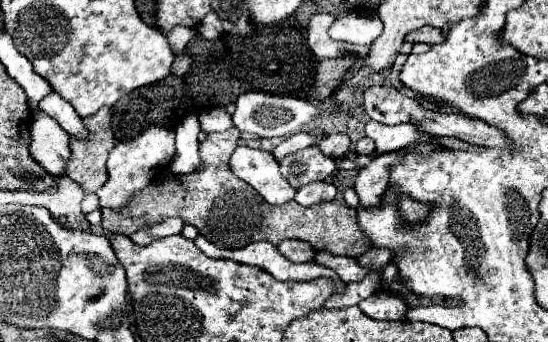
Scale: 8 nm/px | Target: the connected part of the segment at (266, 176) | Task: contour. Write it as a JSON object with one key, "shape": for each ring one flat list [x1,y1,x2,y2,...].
{"shape":[[237,147,231,155,229,167,271,205,283,205,295,197,295,189,285,181,285,177,281,177,279,163,267,151]]}

